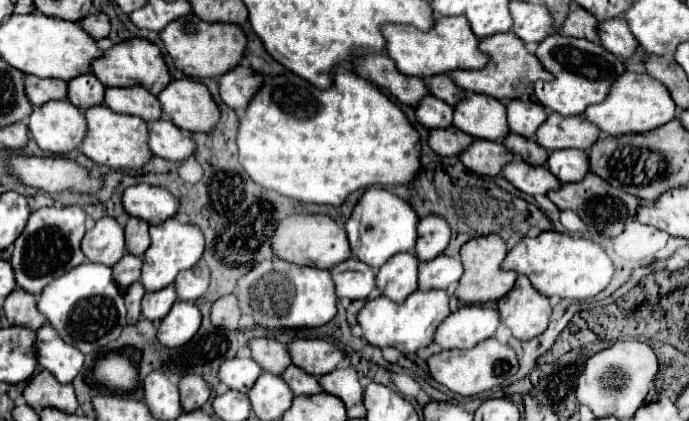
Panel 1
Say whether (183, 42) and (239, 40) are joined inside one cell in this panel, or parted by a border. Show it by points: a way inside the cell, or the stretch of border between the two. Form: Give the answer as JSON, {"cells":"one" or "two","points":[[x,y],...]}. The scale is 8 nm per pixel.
{"cells":"one","points":[[198,44]]}

